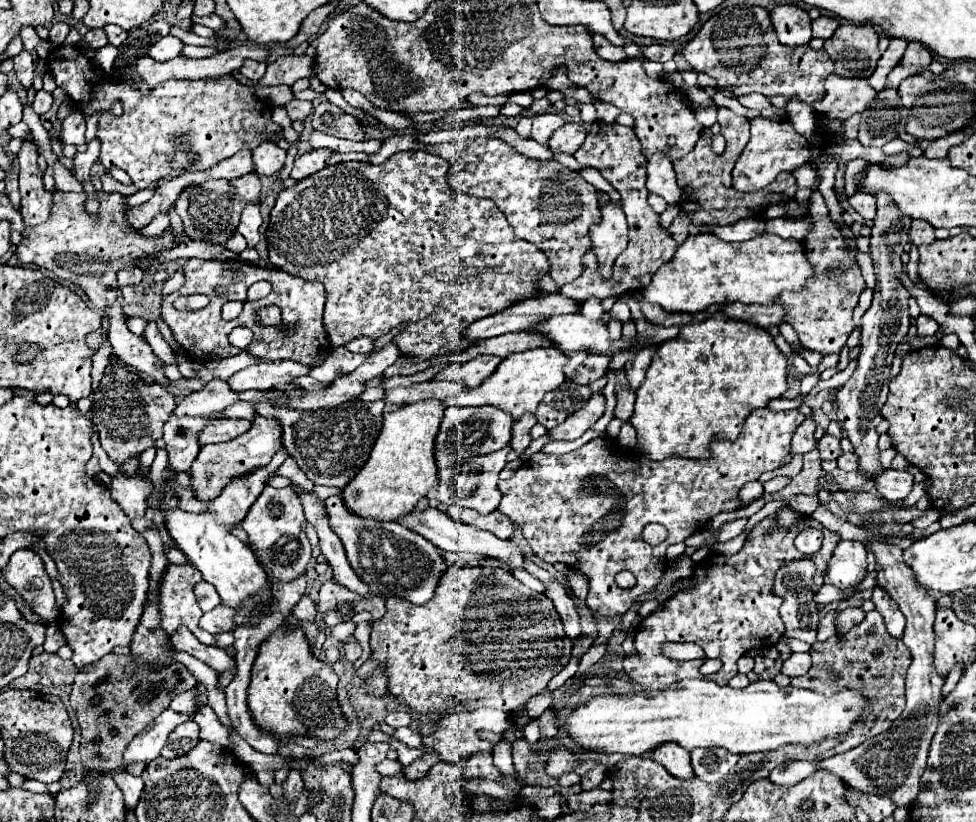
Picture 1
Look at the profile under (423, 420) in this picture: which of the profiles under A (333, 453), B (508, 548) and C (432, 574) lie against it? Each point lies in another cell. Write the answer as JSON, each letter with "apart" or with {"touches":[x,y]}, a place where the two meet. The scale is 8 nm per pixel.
{"A":{"touches":[370,451]},"B":{"touches":[404,514]},"C":{"touches":[364,516]}}

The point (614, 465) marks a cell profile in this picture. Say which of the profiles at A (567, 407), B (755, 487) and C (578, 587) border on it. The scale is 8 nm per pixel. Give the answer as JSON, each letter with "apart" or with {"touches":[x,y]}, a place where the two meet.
{"A":"apart","B":{"touches":[740,490]},"C":{"touches":[587,578]}}

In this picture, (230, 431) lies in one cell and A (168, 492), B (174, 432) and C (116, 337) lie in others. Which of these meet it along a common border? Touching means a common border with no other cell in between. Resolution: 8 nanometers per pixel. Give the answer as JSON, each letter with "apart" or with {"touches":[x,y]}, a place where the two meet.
{"A":"apart","B":{"touches":[202,430]},"C":"apart"}

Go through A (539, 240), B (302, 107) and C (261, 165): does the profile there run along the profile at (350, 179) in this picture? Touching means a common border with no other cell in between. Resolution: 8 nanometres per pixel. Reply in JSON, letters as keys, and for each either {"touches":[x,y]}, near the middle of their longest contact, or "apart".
{"A":{"touches":[456,191]},"B":"apart","C":"apart"}

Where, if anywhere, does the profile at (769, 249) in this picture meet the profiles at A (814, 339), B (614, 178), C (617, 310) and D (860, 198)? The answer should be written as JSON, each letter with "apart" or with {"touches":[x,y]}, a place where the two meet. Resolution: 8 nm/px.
{"A":{"touches":[809,281]},"B":{"touches":[660,267]},"C":"apart","D":"apart"}

